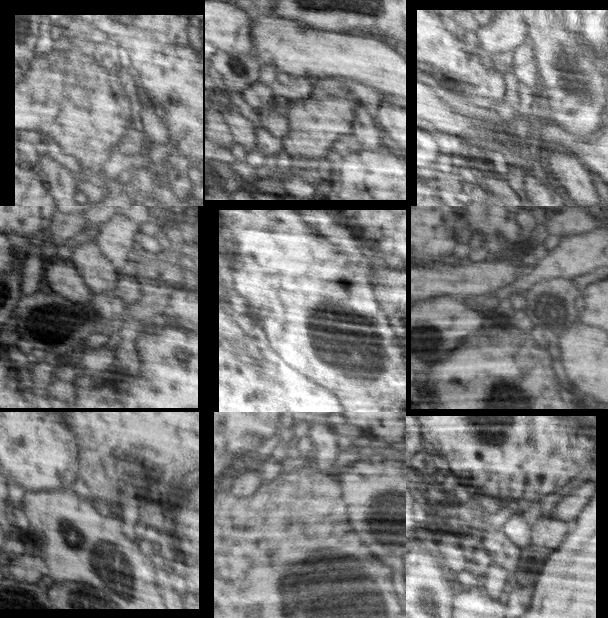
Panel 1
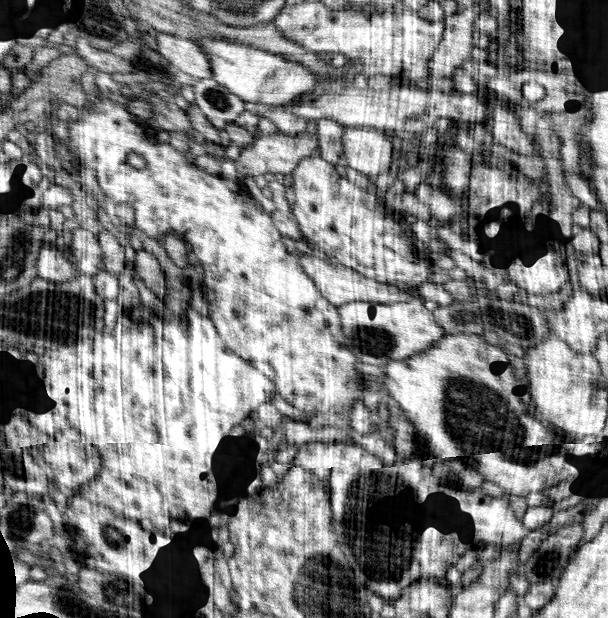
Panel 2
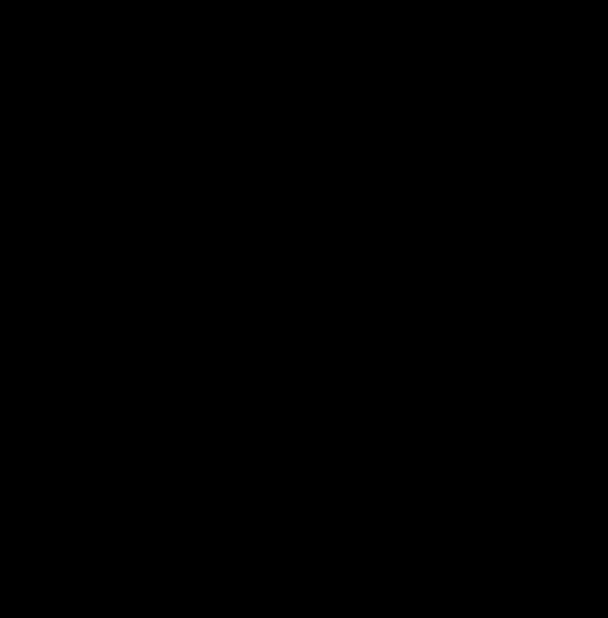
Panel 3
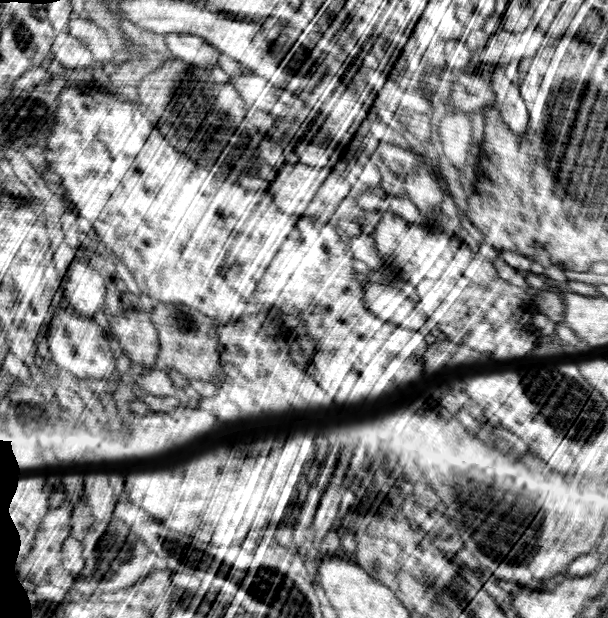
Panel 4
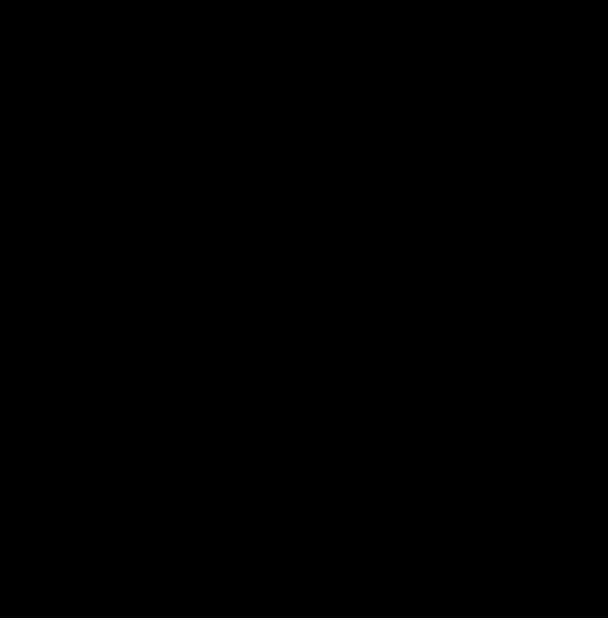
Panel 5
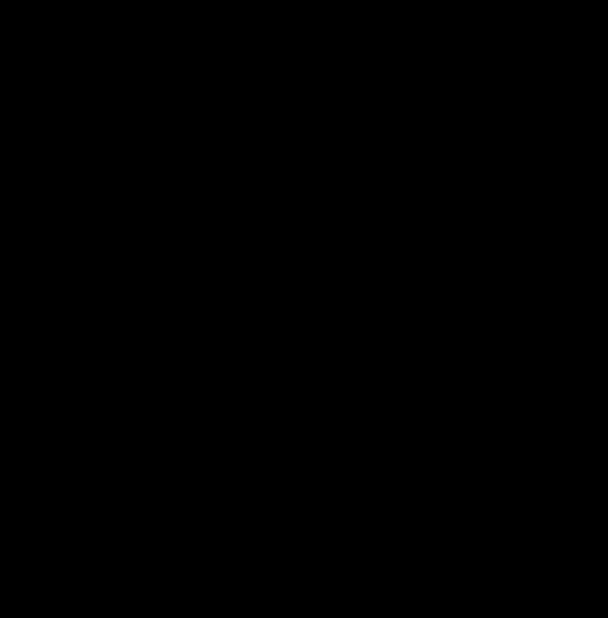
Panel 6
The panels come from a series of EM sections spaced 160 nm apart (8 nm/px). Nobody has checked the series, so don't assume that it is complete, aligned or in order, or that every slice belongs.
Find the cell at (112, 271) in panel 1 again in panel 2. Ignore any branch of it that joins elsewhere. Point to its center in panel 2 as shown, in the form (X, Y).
(87, 249)

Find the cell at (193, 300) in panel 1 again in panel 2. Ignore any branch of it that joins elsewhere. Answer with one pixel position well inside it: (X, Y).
(147, 267)

